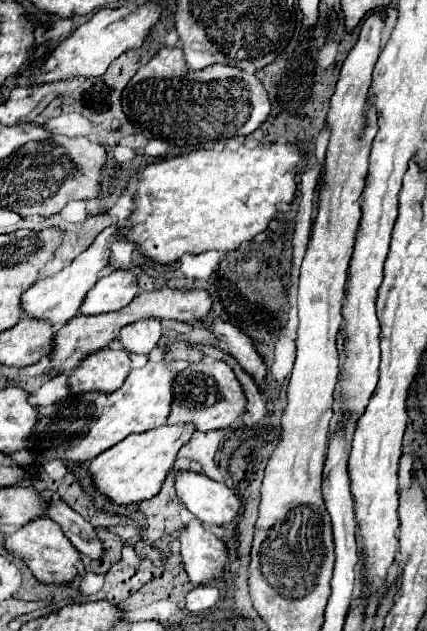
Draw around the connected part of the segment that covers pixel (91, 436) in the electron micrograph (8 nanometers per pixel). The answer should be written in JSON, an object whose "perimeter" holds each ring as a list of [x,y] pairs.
{"perimeter":[[[167,354],[161,362],[147,362],[143,368],[131,370],[125,384],[111,394],[83,392],[83,394],[73,394],[71,402],[63,400],[63,402],[51,404],[47,408],[41,408],[39,410],[41,420],[33,432],[33,438],[29,442],[29,450],[45,454],[47,460],[59,458],[59,460],[67,460],[67,462],[85,462],[85,460],[93,460],[93,456],[97,456],[105,448],[111,448],[113,444],[121,442],[129,434],[141,434],[145,430],[167,424],[169,408],[173,404],[173,378],[177,378],[177,372],[171,370],[173,362],[175,362],[173,356]]]}

